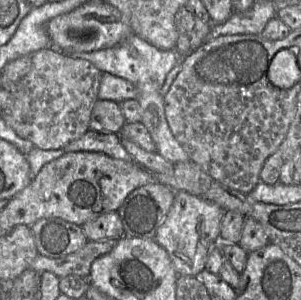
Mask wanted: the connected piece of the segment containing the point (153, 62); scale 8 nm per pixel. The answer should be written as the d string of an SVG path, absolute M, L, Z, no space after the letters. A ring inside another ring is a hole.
M135 33L129 34L122 42L104 49L85 54L74 54L89 60L101 72L122 77L135 85L137 101L141 108L141 122L151 135L157 152L172 163L191 161L188 154L172 134L164 111L164 95L161 88L168 72L181 61L181 54L175 49L161 49Z

